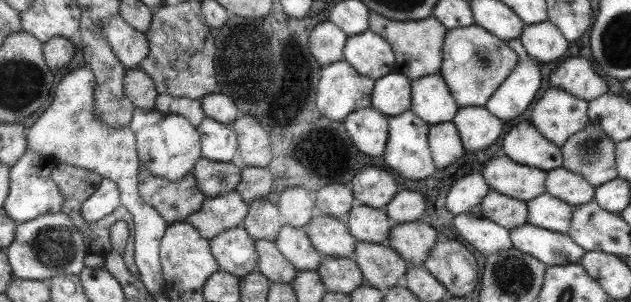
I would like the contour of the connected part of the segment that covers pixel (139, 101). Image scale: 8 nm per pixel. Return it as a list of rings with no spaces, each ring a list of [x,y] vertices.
[[[139,68],[126,69],[122,87],[124,95],[131,101],[135,109],[149,112],[154,110],[158,92],[153,81]]]

